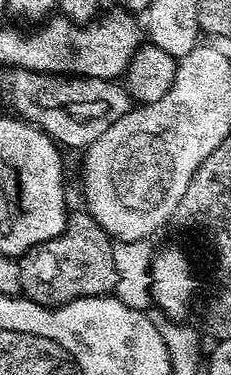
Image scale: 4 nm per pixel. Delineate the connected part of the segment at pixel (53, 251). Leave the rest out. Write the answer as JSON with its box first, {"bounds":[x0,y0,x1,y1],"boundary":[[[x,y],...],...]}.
{"bounds":[19,209,118,306],"boundary":[[[83,209],[70,212],[64,233],[25,252],[19,267],[26,298],[45,306],[60,305],[83,296],[112,294],[118,285],[114,242]]]}

